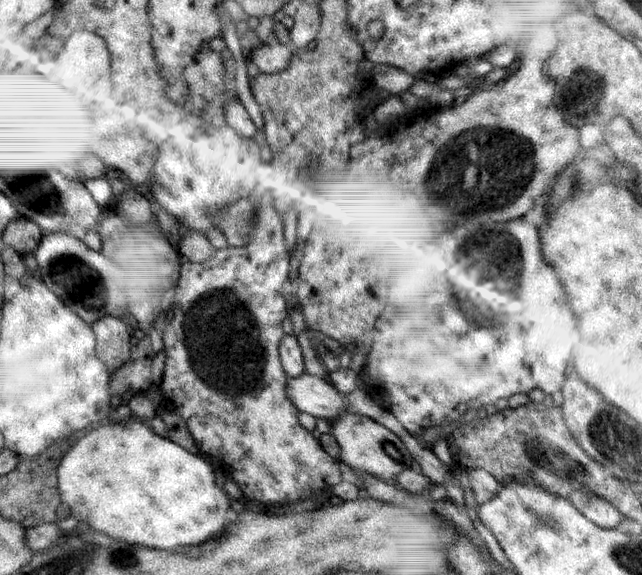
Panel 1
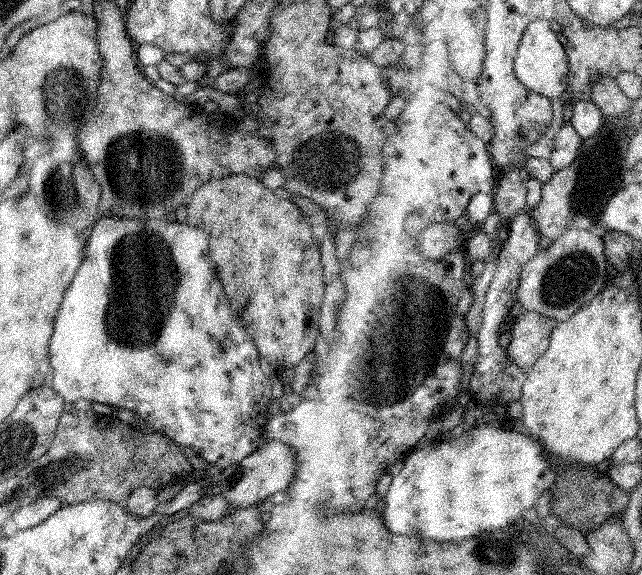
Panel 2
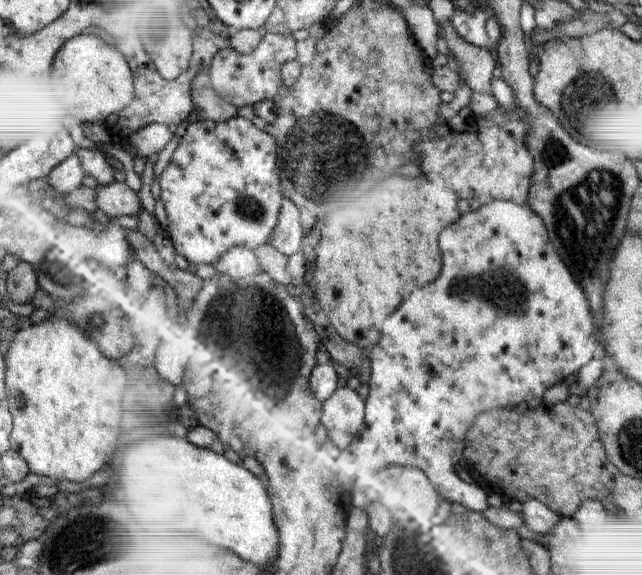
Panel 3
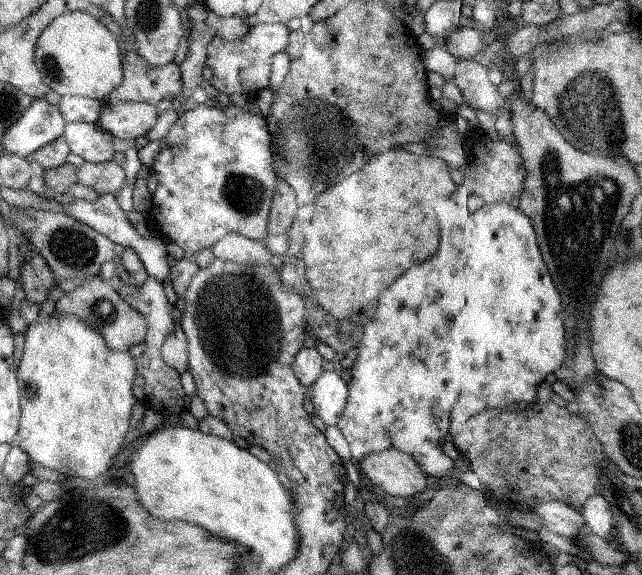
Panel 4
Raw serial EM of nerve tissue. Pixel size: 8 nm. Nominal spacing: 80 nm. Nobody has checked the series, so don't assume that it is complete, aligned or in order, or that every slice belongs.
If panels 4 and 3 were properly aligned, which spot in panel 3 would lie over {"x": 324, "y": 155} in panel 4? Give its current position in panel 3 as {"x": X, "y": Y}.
{"x": 332, "y": 174}

